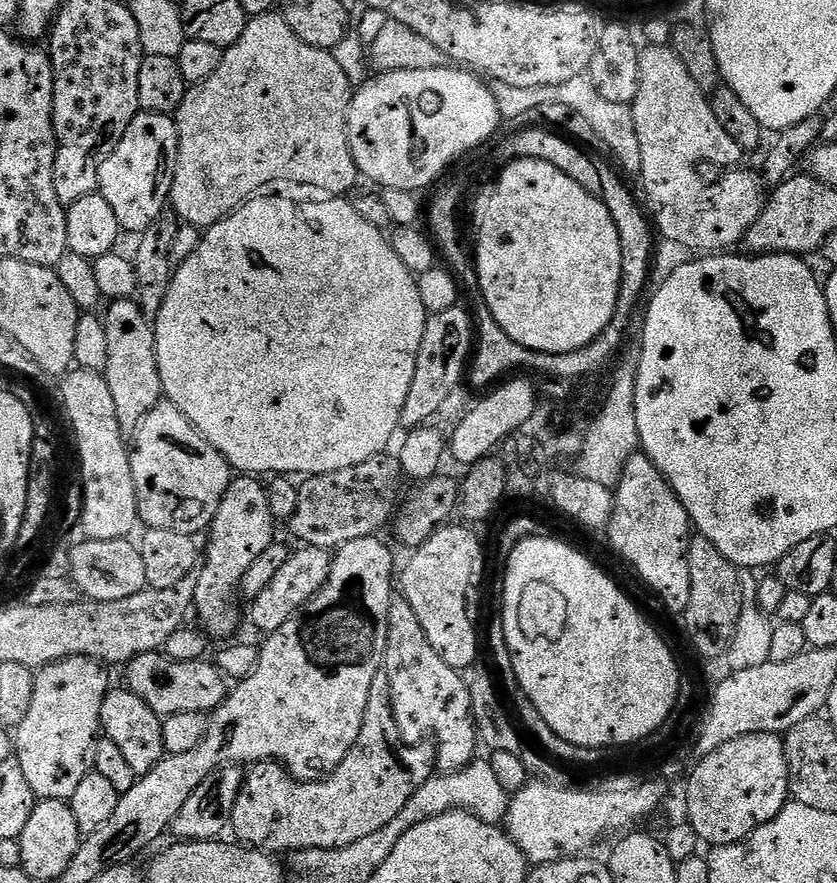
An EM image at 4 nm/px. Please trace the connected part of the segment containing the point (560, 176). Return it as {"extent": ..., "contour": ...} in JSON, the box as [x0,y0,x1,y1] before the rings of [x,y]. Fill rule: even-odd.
{"extent":[470,160,622,354],"contour":[[[515,160],[501,169],[494,182],[481,187],[475,193],[470,204],[472,214],[472,228],[476,231],[476,252],[474,250],[474,263],[481,283],[482,294],[485,295],[486,303],[490,306],[490,313],[498,325],[519,346],[530,350],[548,348],[546,354],[564,354],[564,348],[575,348],[576,344],[584,344],[588,336],[597,337],[596,332],[602,334],[600,328],[605,329],[604,320],[611,320],[616,311],[616,303],[619,300],[619,282],[622,278],[622,252],[619,249],[617,227],[610,216],[603,201],[592,197],[573,178],[567,177],[562,171],[556,169],[550,162],[538,160]]]}

